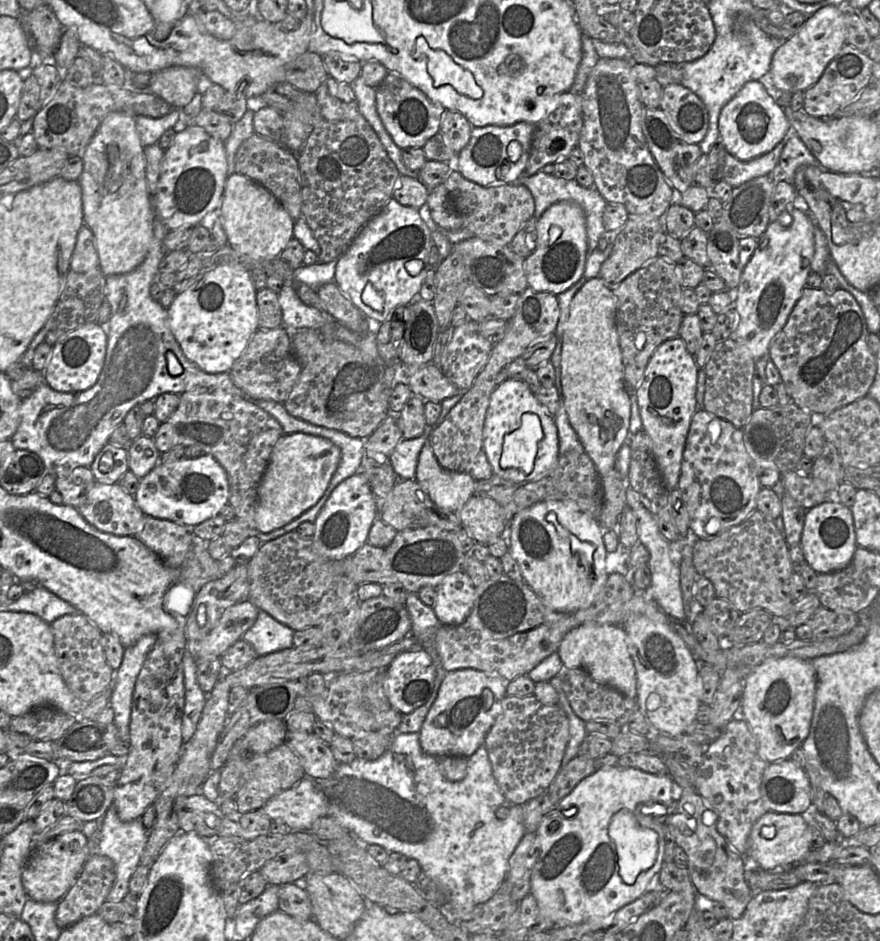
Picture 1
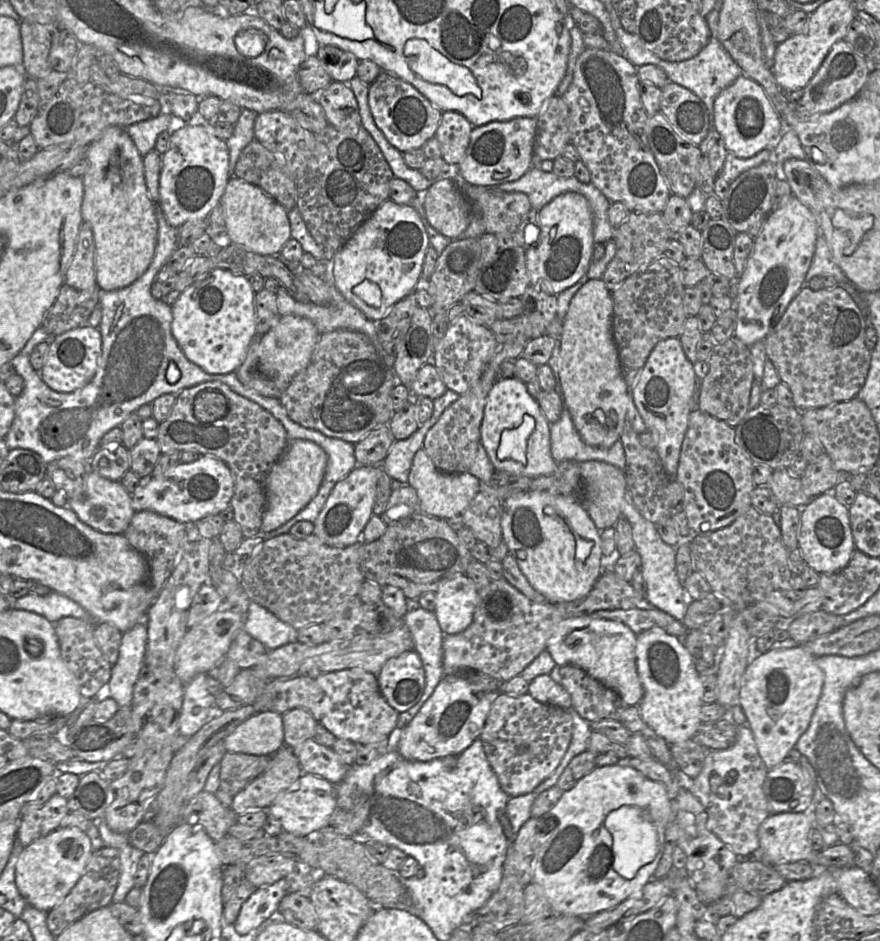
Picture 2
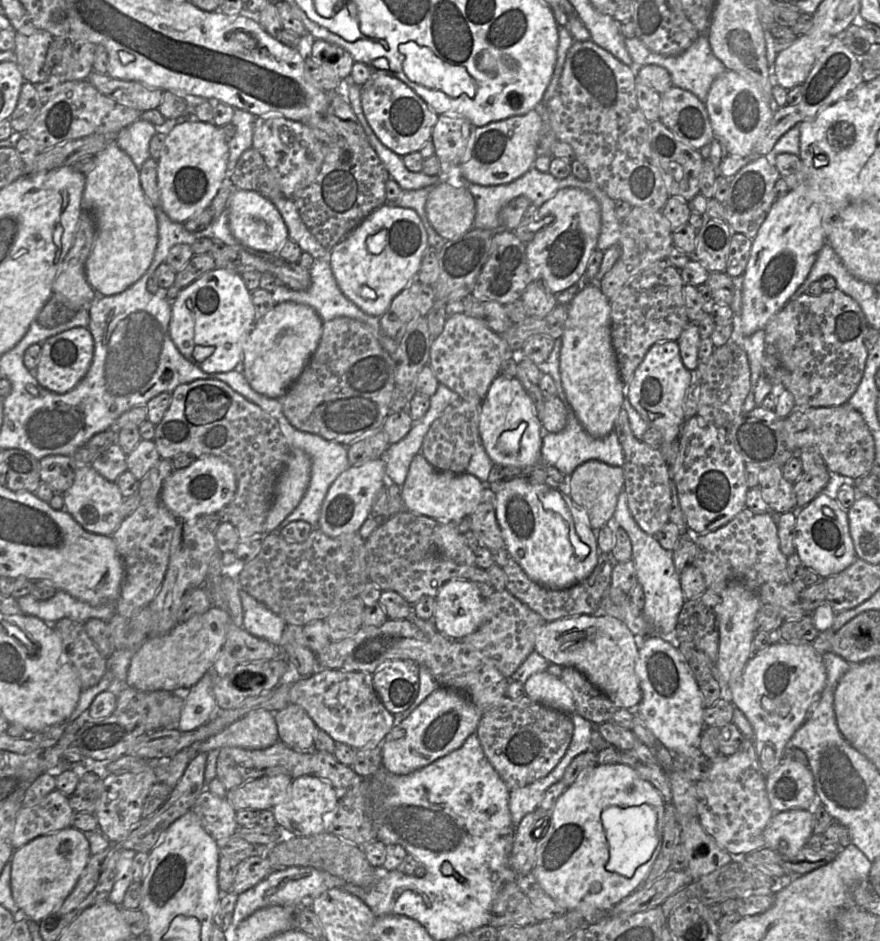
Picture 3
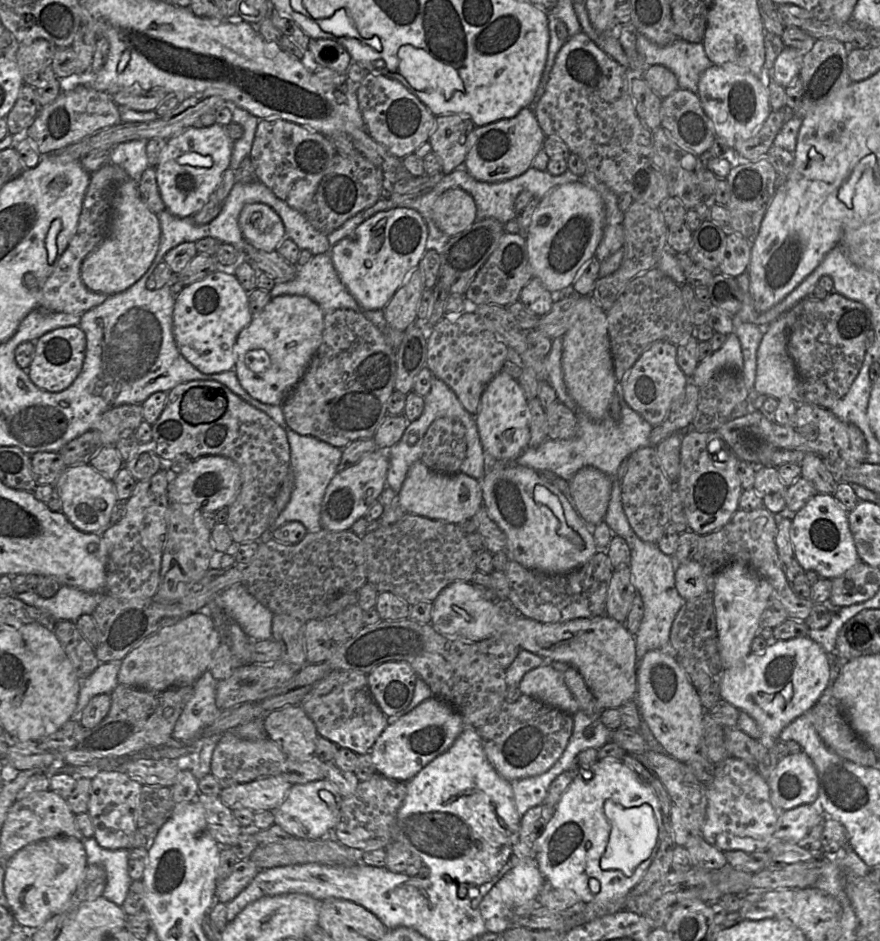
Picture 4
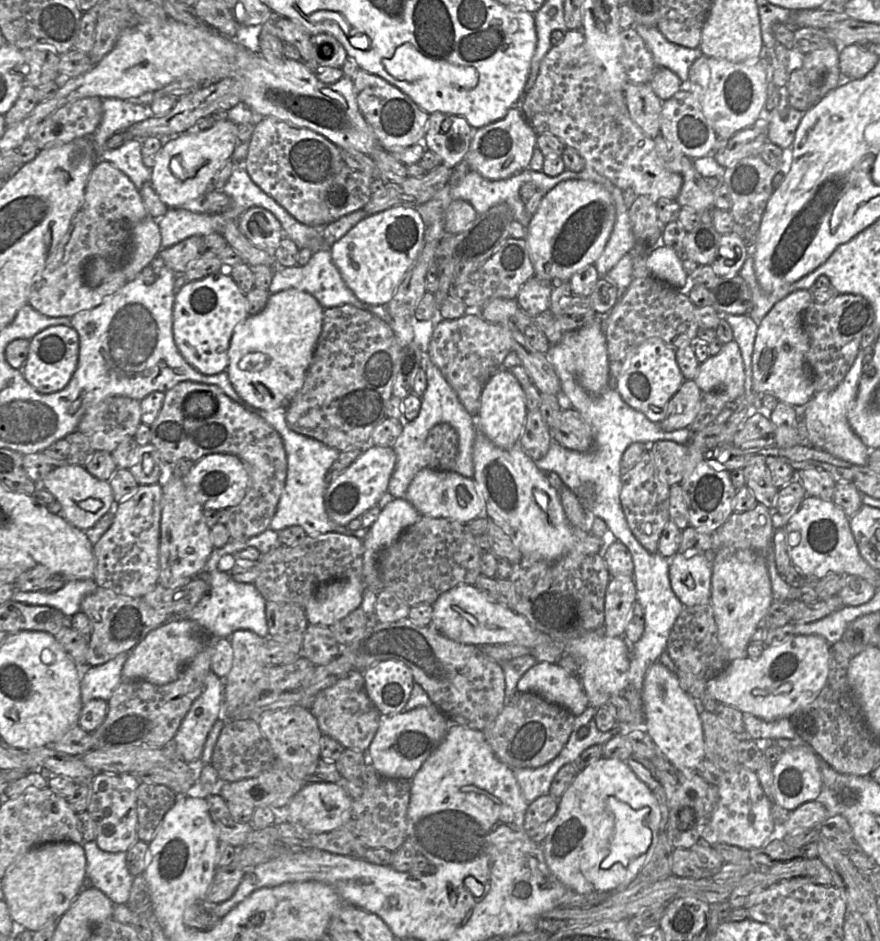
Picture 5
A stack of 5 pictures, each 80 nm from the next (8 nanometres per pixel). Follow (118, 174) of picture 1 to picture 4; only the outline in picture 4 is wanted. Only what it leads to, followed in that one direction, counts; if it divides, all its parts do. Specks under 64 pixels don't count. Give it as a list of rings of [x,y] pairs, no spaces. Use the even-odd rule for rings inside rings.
[[[127,178],[116,188],[111,220],[106,238],[83,261],[83,284],[96,293],[116,295],[134,285],[149,269],[158,252],[161,228],[158,215],[143,201],[138,183]]]

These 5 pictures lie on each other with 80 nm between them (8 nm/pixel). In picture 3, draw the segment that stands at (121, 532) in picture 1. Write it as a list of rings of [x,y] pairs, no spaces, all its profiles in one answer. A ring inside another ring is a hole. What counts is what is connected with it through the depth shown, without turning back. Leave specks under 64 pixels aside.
[[[90,465],[80,466],[75,471],[72,486],[62,494],[64,510],[86,531],[94,534],[112,536],[124,517],[120,507],[124,501],[117,484],[103,478]]]

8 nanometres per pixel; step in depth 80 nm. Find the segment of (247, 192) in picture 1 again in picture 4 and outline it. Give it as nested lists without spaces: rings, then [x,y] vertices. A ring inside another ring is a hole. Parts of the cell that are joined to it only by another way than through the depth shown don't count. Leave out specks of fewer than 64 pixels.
[[[266,204],[245,205],[238,221],[244,238],[258,249],[276,251],[281,241],[286,238],[281,218]]]

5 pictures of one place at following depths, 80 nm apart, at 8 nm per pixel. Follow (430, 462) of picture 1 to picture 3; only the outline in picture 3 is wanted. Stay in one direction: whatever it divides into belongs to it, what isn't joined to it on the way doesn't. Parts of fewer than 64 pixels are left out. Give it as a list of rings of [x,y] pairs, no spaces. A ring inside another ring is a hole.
[[[419,452],[410,464],[400,496],[405,510],[440,521],[453,522],[473,513],[481,500],[483,489],[484,483],[474,475],[438,470]]]

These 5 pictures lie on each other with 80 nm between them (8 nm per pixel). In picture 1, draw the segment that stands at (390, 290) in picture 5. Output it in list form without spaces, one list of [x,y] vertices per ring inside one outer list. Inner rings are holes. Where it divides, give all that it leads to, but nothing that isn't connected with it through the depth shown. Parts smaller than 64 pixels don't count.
[[[392,197],[338,258],[333,282],[367,318],[383,323],[396,307],[406,307],[418,298],[430,269],[428,255],[431,245],[431,232],[418,209],[403,206]],[[411,259],[423,263],[423,269],[415,276],[405,269],[405,264]]]

